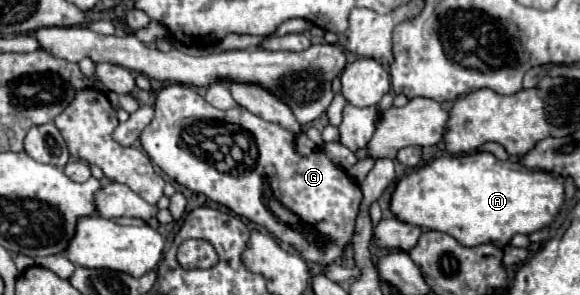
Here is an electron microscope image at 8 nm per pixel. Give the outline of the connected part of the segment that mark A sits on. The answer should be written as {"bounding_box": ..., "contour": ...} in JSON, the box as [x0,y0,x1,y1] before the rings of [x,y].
{"bounding_box":[390,151,564,247],"contour":[[[484,151],[458,155],[458,157],[450,157],[450,155],[438,157],[432,163],[426,163],[424,167],[410,171],[398,181],[390,201],[390,209],[400,221],[418,225],[422,229],[448,233],[464,247],[476,247],[484,243],[506,247],[516,233],[530,235],[534,231],[550,227],[556,221],[562,205],[564,205],[562,175],[528,169],[522,163],[514,163],[514,161],[500,161],[492,153],[484,153]]]}

